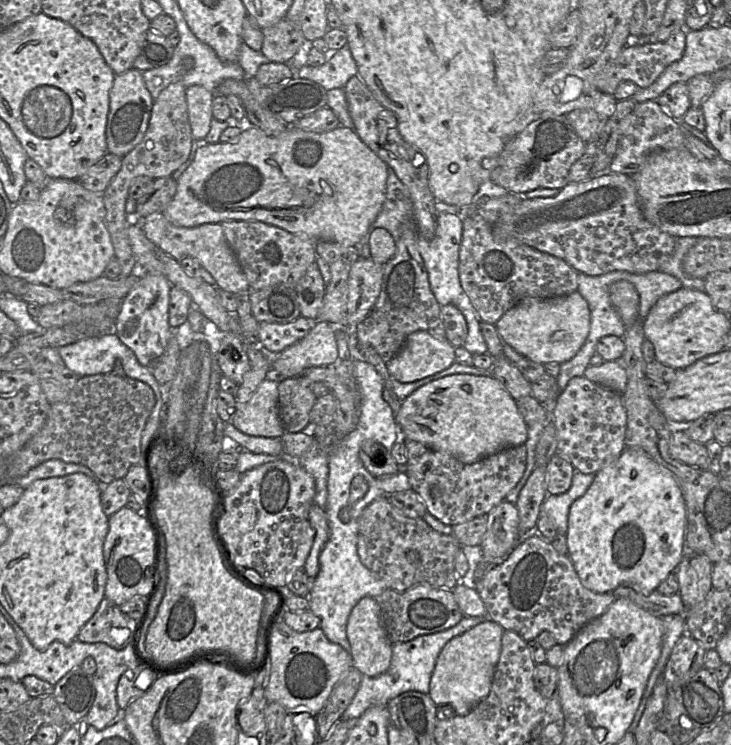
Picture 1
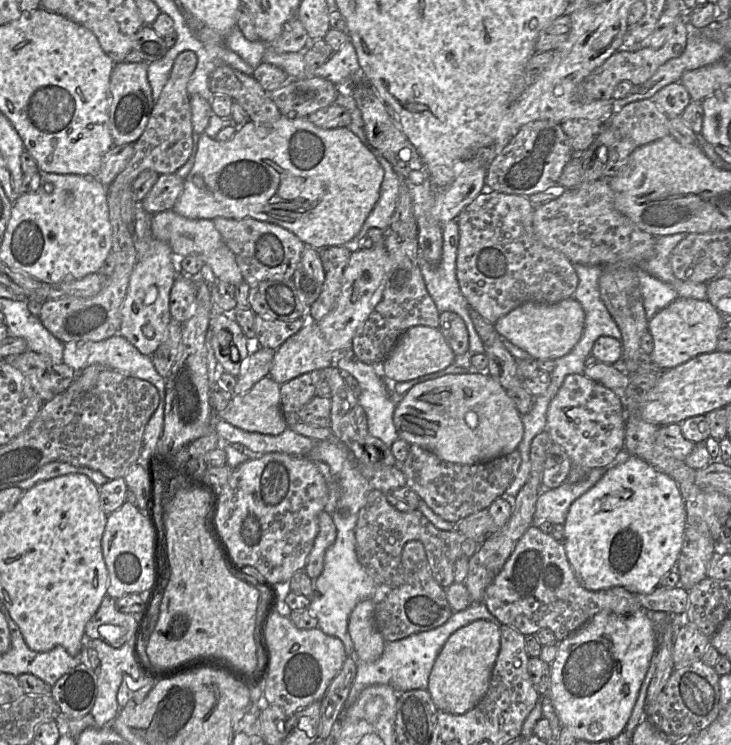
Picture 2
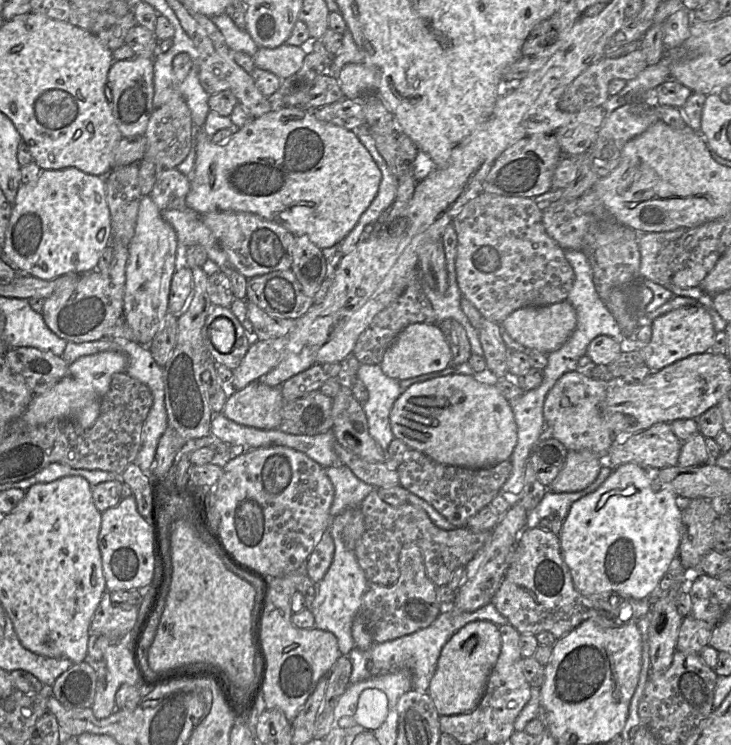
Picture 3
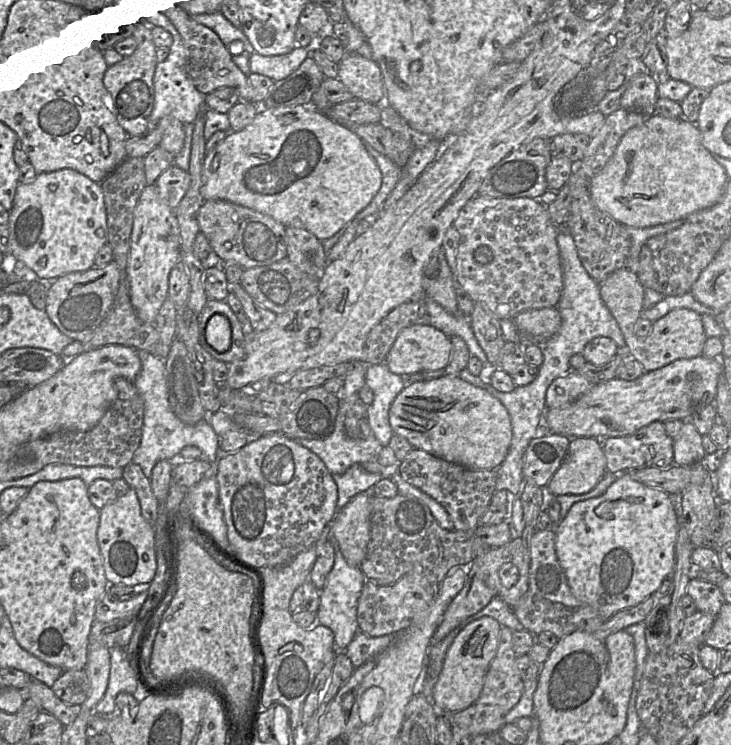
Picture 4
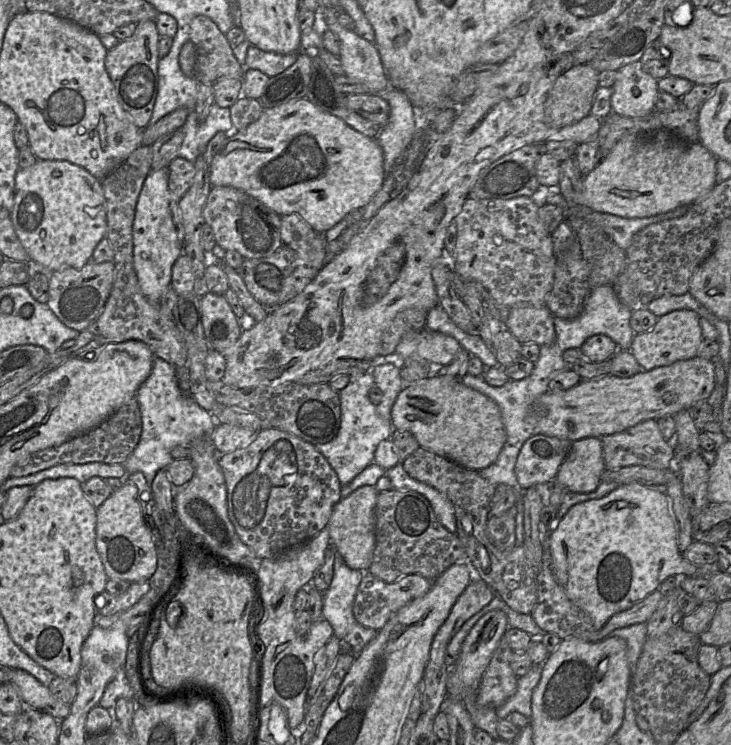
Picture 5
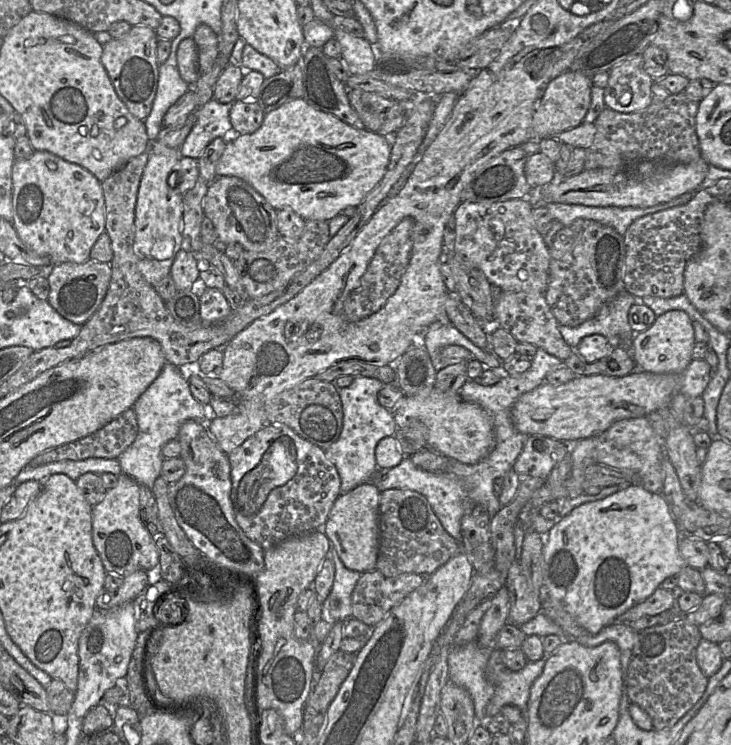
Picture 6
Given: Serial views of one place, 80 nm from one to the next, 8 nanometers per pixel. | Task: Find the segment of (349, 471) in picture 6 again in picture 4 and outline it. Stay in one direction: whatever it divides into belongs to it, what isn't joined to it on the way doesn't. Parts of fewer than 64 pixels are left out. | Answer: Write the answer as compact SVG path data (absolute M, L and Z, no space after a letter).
M349 361L354 362L351 370L349 370L344 379L344 385L339 394L335 394L339 398L339 410L335 421L335 427L333 432L325 439L293 439L301 446L307 448L314 454L316 454L325 464L331 474L343 474L348 468L354 464L363 464L377 457L382 446L376 439L373 431L368 422L368 414L366 405L359 397L359 390L366 385L365 372L366 366L361 361Z

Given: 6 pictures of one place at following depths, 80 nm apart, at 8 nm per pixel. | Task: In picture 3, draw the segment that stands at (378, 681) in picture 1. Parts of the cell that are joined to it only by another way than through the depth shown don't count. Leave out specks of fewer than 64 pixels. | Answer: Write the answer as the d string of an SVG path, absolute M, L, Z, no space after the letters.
M491 602L474 612L461 612L454 609L452 605L441 605L440 615L427 628L394 640L374 643L366 651L360 650L355 646L347 656L352 664L350 684L387 673L409 671L412 679L412 689L419 692L428 691L443 646L459 629L475 620L490 621L497 626L509 624L508 620L498 612L495 605Z

